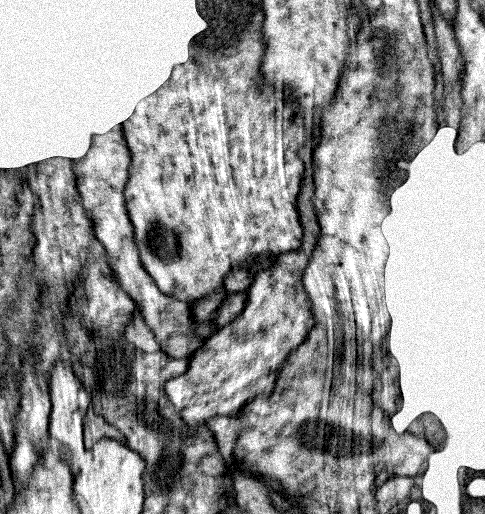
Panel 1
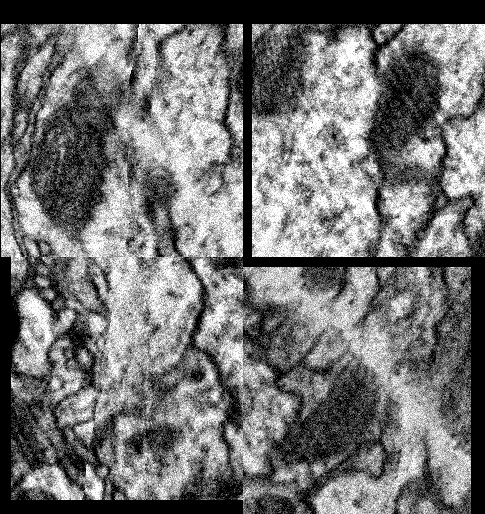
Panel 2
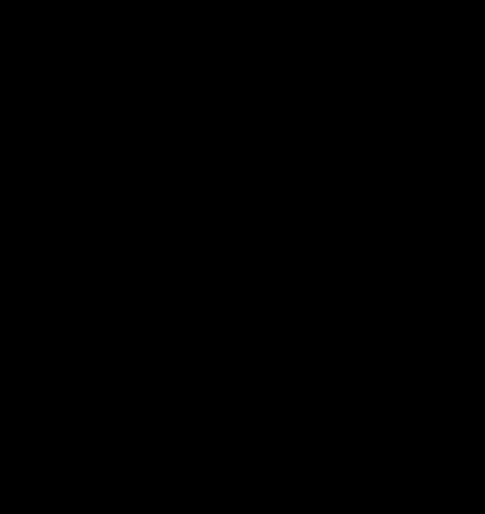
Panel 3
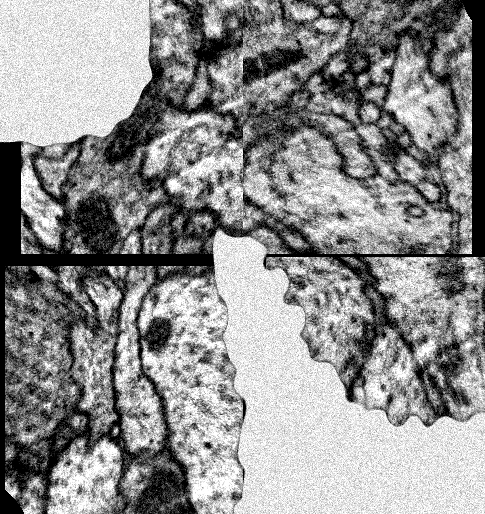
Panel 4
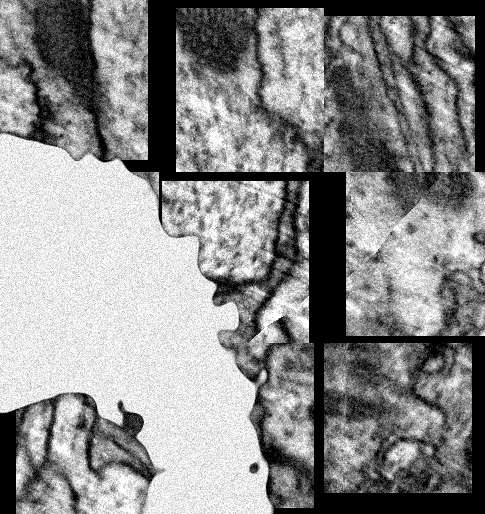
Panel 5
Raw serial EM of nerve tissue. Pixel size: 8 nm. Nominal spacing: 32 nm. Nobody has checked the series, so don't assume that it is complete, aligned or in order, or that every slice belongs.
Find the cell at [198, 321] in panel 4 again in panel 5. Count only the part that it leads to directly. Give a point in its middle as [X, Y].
[199, 204]

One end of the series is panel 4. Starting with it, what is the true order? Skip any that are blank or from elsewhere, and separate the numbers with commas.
4, 1, 5, 2

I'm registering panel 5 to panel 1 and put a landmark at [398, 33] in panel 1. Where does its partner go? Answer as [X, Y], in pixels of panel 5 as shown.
[357, 73]

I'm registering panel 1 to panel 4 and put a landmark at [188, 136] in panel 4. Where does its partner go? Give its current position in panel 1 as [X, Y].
[213, 394]

